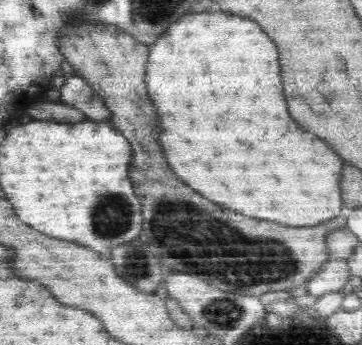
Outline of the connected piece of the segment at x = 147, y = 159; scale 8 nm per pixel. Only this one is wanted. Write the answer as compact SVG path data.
M89 24L69 26L65 28L65 36L61 36L60 54L65 56L74 74L83 77L103 100L110 113L107 121L123 133L132 145L128 177L132 180L142 206L143 240L155 246L155 254L167 270L181 270L181 272L193 272L199 277L205 276L205 280L211 280L213 284L217 282L217 286L225 284L225 290L235 290L243 296L259 297L265 292L301 288L301 285L314 277L329 260L327 236L333 231L346 227L346 214L311 228L289 228L275 222L269 224L267 220L253 220L243 214L231 212L223 206L219 208L219 204L203 198L199 192L183 184L159 150L160 117L157 106L153 105L148 97L145 82L150 47L139 44L133 38L133 35L121 30L121 27L101 28L101 24L93 24L93 28L89 28Z

